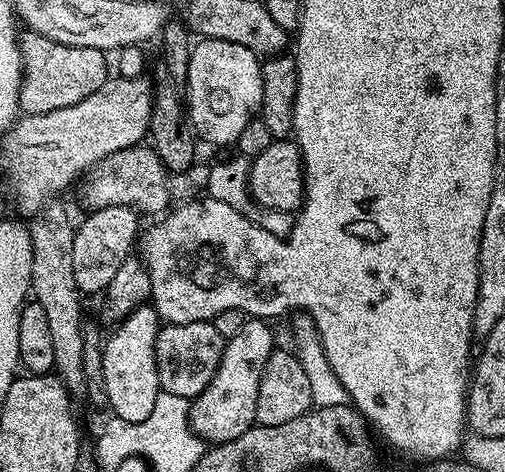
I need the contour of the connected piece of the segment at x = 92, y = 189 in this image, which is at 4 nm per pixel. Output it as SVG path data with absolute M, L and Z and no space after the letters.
M138 144L107 156L84 175L80 186L81 198L89 205L90 211L112 206L131 206L142 215L157 213L160 215L168 211L171 206L169 174L157 153L153 151L152 145L149 144Z

